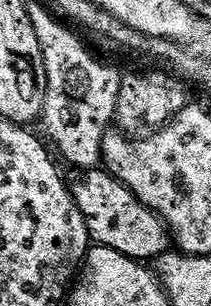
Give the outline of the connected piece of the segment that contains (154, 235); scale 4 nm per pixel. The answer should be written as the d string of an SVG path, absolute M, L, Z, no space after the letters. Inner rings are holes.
M100 166L73 174L67 179L69 194L83 213L89 238L94 244L110 247L138 261L156 260L170 250L171 236L164 220L156 211L144 207L117 176L110 175Z

